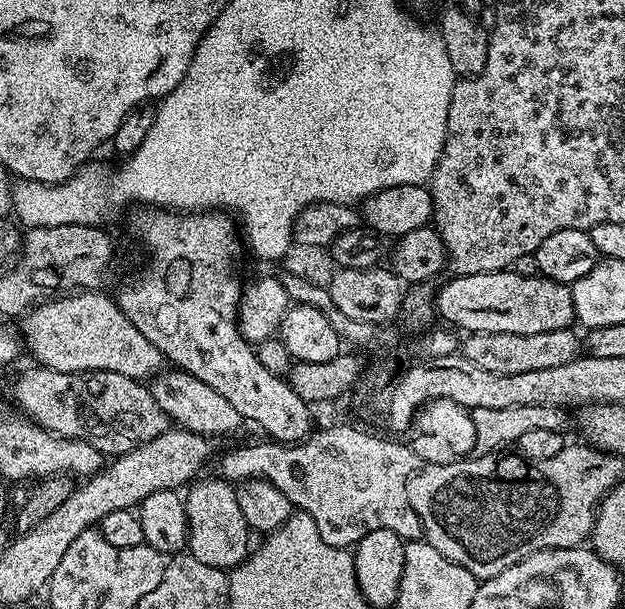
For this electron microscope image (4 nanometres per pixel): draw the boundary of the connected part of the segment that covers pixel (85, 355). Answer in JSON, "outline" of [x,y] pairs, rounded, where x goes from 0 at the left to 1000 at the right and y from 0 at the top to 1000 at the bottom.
{"outline":[[[126,476],[115,483],[101,483],[96,489],[74,493],[53,504],[38,517],[40,530],[30,535],[37,550],[38,567],[53,580],[54,596],[59,601],[74,601],[77,608],[88,611],[114,611],[125,614],[134,608],[163,608],[165,611],[190,611],[205,621],[238,624],[259,606],[261,589],[254,571],[197,519],[197,512],[187,504],[186,494],[174,489],[168,479],[152,476]]]}

